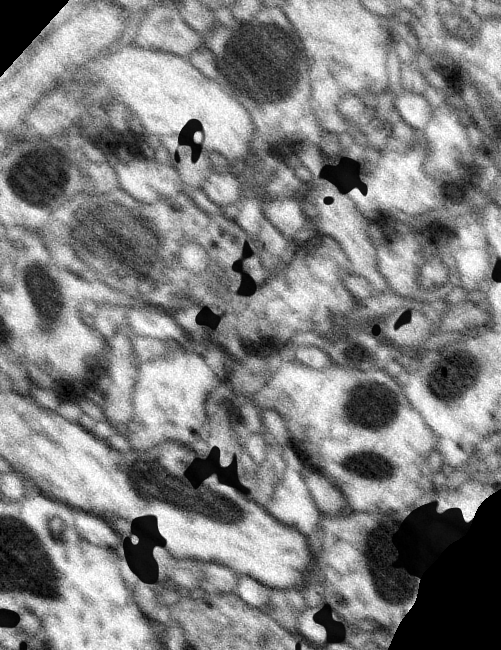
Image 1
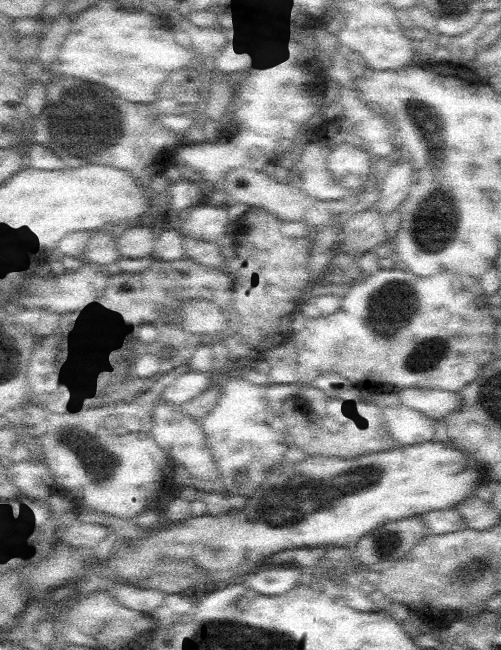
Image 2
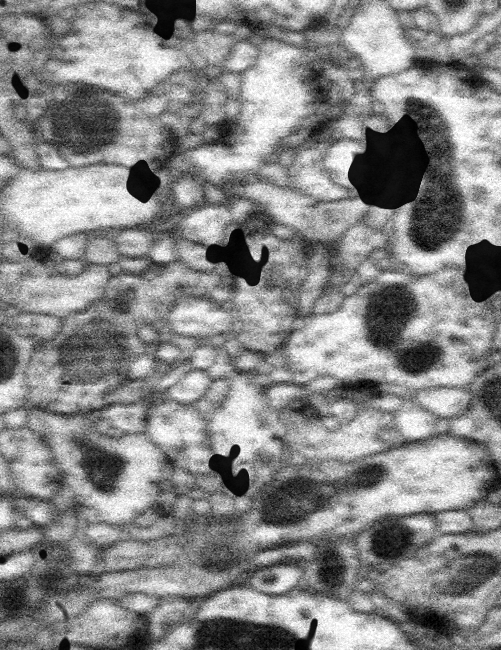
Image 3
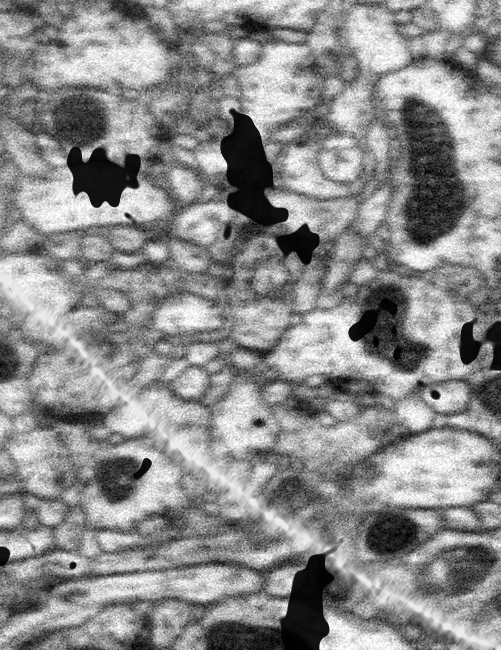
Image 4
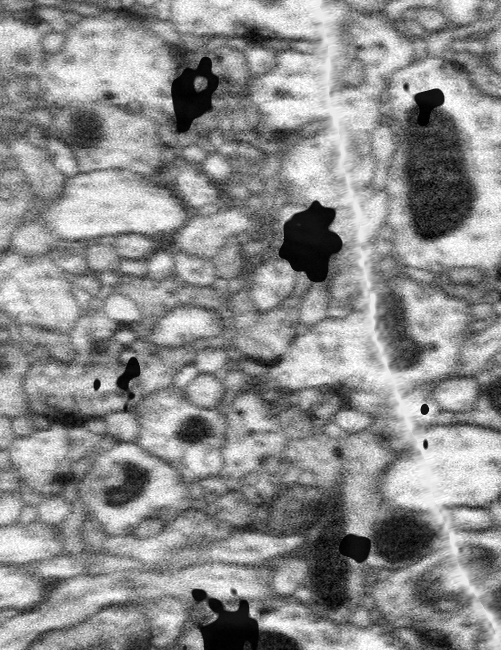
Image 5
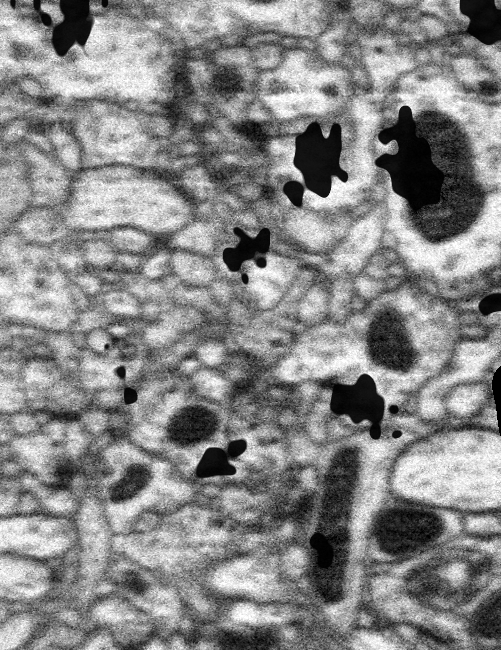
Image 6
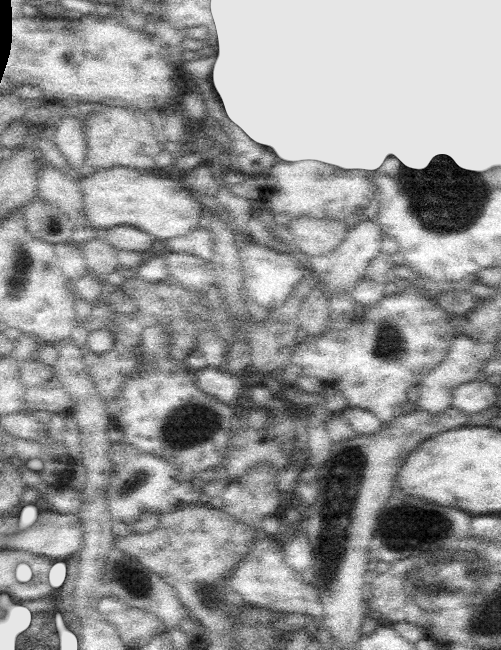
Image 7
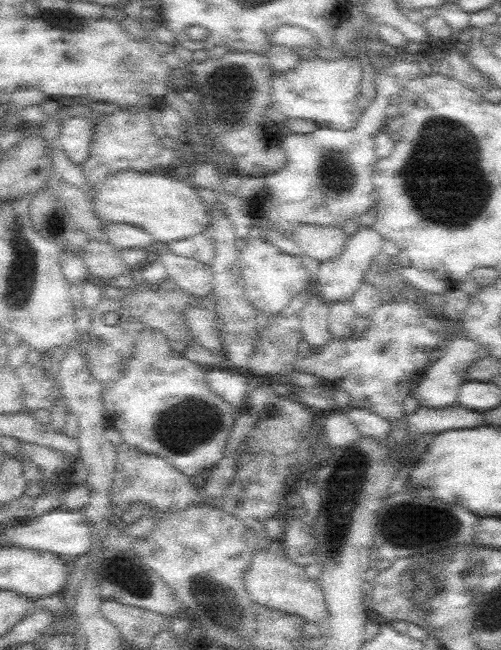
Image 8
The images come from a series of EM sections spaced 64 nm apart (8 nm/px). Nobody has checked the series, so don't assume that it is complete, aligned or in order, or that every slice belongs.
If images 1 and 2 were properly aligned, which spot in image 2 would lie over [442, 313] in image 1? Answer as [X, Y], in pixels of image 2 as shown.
[385, 188]

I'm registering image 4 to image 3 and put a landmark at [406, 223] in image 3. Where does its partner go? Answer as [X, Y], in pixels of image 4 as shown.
[401, 219]

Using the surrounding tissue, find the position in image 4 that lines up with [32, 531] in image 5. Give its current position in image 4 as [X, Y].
[35, 530]

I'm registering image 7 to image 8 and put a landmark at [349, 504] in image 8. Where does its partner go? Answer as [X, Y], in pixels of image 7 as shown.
[349, 504]

